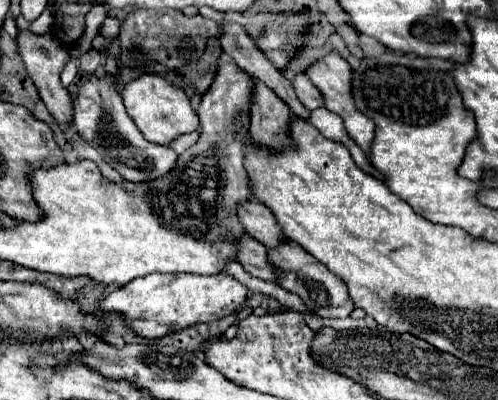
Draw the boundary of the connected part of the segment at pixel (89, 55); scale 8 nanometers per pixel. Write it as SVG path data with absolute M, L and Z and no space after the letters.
M90 50L90 52L86 52L86 54L80 58L80 70L92 74L92 72L100 66L100 62L102 62L102 56L100 56L96 50Z

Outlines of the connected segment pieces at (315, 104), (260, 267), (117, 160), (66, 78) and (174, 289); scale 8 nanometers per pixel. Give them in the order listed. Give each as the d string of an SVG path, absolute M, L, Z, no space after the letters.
M298 74L292 82L296 94L298 94L298 100L308 108L308 110L316 110L316 108L322 108L324 106L324 98L320 94L320 90L310 82L310 78L306 74Z
M248 234L240 240L240 252L238 252L238 262L248 270L252 276L268 280L268 282L278 282L278 274L274 266L268 262L268 250L264 244L258 240L250 238Z
M96 72L78 88L78 96L74 100L74 128L94 150L98 150L106 164L110 164L116 172L120 172L124 180L130 182L160 178L172 170L178 158L172 148L152 144L142 136L126 112L112 76L106 72Z
M70 58L70 60L64 64L64 68L62 68L62 84L64 84L64 86L70 86L70 82L76 78L76 74L78 74L78 68L76 68L76 64L74 64L74 58Z
M148 274L128 282L128 286L116 288L104 300L100 300L100 312L120 314L128 328L142 338L156 340L166 334L180 332L198 322L214 322L238 311L246 300L246 286L234 280L230 274L196 276L196 274Z

